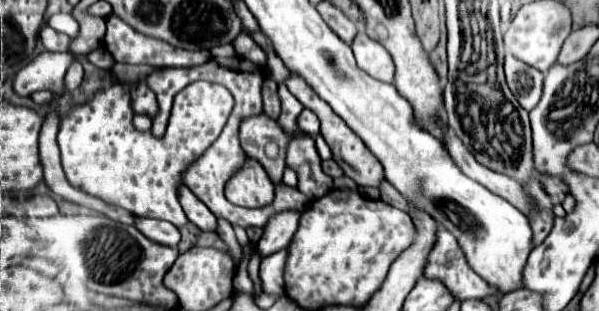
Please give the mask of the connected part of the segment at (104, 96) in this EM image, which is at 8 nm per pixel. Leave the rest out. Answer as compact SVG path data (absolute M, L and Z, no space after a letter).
M208 81L190 83L174 99L166 135L162 139L156 139L150 131L142 133L134 129L128 87L120 83L110 85L108 89L96 93L86 105L72 109L70 115L62 121L60 133L58 133L58 145L62 153L64 173L70 183L82 183L82 191L88 195L94 195L106 203L118 205L136 217L164 219L180 227L188 221L188 217L184 217L182 205L176 195L176 189L182 183L182 171L216 141L218 133L226 125L226 119L232 111L232 103L234 99L230 91L218 83L208 83Z

